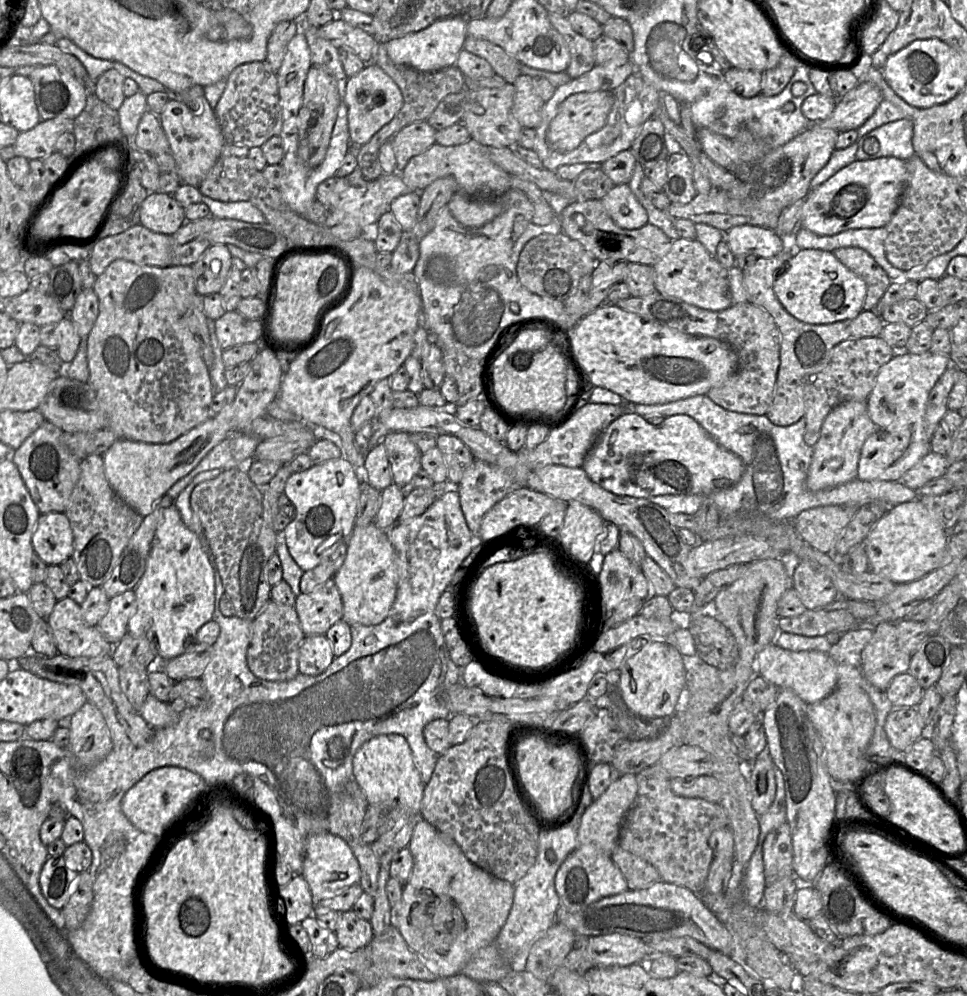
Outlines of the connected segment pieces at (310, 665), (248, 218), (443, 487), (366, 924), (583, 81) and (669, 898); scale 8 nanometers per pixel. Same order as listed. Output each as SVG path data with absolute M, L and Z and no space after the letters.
M325 635L305 636L299 649L299 672L310 676L320 675L334 659L331 644Z
M203 196L205 203L214 218L236 219L247 223L267 222L264 214L252 203L247 201L221 202L210 197Z
M435 484L432 488L414 488L407 491L404 497L403 509L398 522L405 522L423 514L428 507L444 492L456 490L457 484Z
M352 910L339 914L334 933L339 947L349 951L365 948L374 937L370 921L359 917Z
M631 60L623 65L595 65L582 76L556 87L553 96L544 104L544 124L550 124L562 102L570 95L581 92L614 91L635 70Z
M662 879L646 889L628 889L623 893L602 898L577 912L562 910L560 904L556 923L566 926L579 937L620 934L640 938L644 941L674 937L689 937L728 955L732 960L739 963L732 957L733 941L728 929L723 922L711 912L701 899L700 895L683 886L665 882Z

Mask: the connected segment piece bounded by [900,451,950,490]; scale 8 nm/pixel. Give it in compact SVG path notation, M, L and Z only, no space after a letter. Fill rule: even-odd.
M930 451L914 467L909 469L900 481L908 488L918 490L930 480L944 476L949 464L945 455Z

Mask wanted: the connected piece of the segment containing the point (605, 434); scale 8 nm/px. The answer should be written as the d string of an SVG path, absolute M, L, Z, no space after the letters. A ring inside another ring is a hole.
M627 410L602 432L585 456L582 468L605 490L635 498L677 494L709 496L735 485L744 470L741 459L721 447L691 417L673 415L653 425Z

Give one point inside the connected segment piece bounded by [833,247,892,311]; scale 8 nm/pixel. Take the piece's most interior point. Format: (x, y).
(859, 261)

